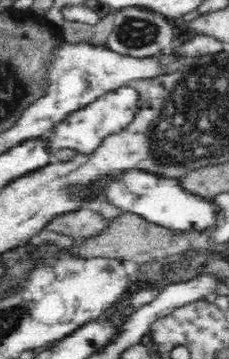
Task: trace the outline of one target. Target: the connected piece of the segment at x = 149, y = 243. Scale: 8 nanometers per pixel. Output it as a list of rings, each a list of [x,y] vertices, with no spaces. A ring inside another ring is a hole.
[[[116,212],[116,217],[108,220],[108,224],[102,231],[90,237],[76,237],[74,247],[60,248],[62,252],[68,252],[74,258],[90,259],[94,257],[112,258],[119,261],[134,261],[137,264],[149,263],[155,260],[164,260],[172,256],[180,255],[189,249],[202,250],[210,241],[210,227],[206,229],[170,229],[159,223],[152,223],[140,215],[132,212]]]

